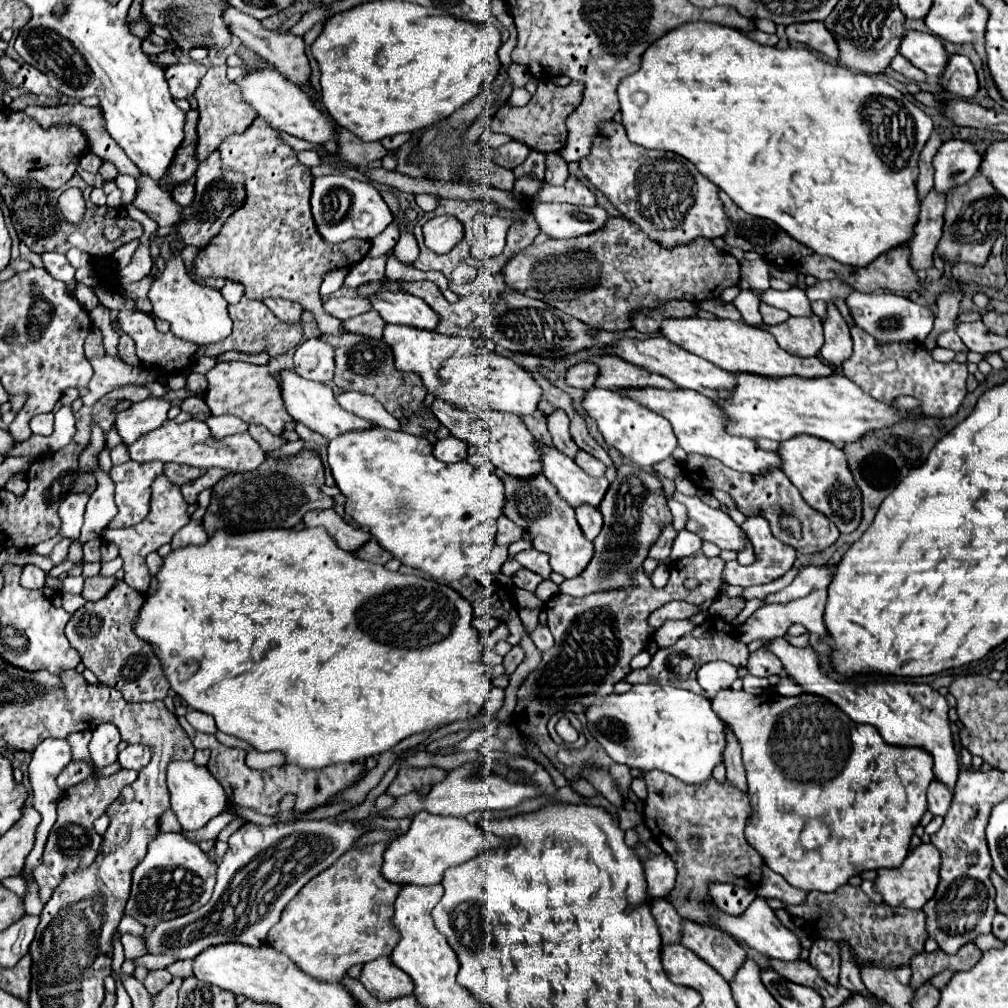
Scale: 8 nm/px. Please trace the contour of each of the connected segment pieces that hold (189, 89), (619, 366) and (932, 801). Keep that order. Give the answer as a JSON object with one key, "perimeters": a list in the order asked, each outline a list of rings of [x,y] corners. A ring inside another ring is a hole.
{"perimeters":[[[[178,63],[178,65],[164,67],[164,75],[170,85],[172,97],[174,99],[188,99],[196,91],[206,69],[208,67],[200,65],[200,63],[186,63],[186,65]]],[[[600,355],[592,357],[592,361],[600,367],[600,375],[594,383],[594,387],[602,389],[644,389],[644,387],[656,387],[656,389],[678,389],[676,383],[672,383],[668,377],[660,377],[656,373],[650,373],[642,367],[636,367],[616,355]]],[[[932,781],[928,787],[928,811],[932,815],[944,817],[952,803],[952,793],[940,781]]]]}

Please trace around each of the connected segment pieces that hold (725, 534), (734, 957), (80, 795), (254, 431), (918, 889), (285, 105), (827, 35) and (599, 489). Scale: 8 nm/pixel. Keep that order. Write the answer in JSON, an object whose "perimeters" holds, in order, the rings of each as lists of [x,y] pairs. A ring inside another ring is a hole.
{"perimeters":[[[[674,493],[674,499],[688,507],[688,523],[686,529],[698,533],[704,541],[718,545],[720,549],[742,551],[746,545],[744,531],[720,509],[708,507],[700,497],[688,497],[682,493]]],[[[684,921],[682,945],[714,967],[728,983],[746,961],[746,951],[734,937],[720,929],[700,927],[698,923]]],[[[122,769],[110,777],[98,777],[92,773],[78,785],[64,791],[62,799],[58,801],[58,819],[46,841],[42,863],[36,867],[36,871],[32,871],[36,883],[40,885],[40,899],[44,903],[50,899],[50,895],[60,885],[60,881],[66,873],[84,869],[86,865],[90,865],[94,861],[94,857],[98,855],[100,843],[102,843],[102,837],[94,831],[94,821],[106,813],[108,805],[120,795],[120,791],[126,785],[132,785],[136,781],[136,777],[138,777],[138,773],[130,771],[130,769]]],[[[250,425],[248,427],[248,433],[252,435],[252,439],[256,439],[256,443],[260,443],[260,447],[264,447],[264,451],[278,449],[280,445],[286,443],[282,437],[272,435],[264,425]]],[[[922,843],[918,849],[914,849],[906,863],[902,863],[896,869],[880,869],[876,879],[876,889],[882,893],[884,901],[892,907],[906,907],[906,909],[922,909],[928,899],[936,893],[938,881],[940,881],[940,851],[932,843]]],[[[272,67],[262,71],[252,71],[250,75],[238,77],[236,85],[240,87],[244,99],[256,109],[258,115],[262,115],[274,129],[284,131],[288,135],[294,135],[298,139],[306,139],[316,145],[324,145],[326,141],[336,139],[336,125],[332,123],[328,113],[322,113],[310,99],[308,93],[304,93],[294,83],[288,83],[286,77],[282,77]]],[[[808,21],[808,23],[796,23],[786,27],[786,35],[790,41],[806,43],[808,47],[816,49],[818,53],[826,55],[828,59],[838,59],[838,47],[832,33],[824,27],[822,21]]],[[[540,445],[544,451],[544,475],[546,479],[556,487],[558,495],[570,505],[580,507],[584,503],[592,507],[600,507],[606,491],[608,491],[608,479],[606,477],[590,477],[586,475],[570,457],[560,453],[558,449]]]]}

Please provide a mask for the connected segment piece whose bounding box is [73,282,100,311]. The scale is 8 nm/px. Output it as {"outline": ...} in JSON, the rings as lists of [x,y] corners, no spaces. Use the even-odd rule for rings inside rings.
{"outline":[[[77,282],[73,295],[86,311],[92,311],[98,304],[100,304],[93,288],[80,282]]]}

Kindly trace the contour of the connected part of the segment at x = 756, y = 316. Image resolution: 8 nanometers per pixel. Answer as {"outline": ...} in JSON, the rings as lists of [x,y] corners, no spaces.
{"outline":[[[740,291],[740,293],[738,293],[738,297],[736,297],[732,303],[736,305],[736,309],[740,311],[742,319],[744,319],[748,325],[762,323],[760,311],[758,311],[760,299],[756,299],[756,295],[754,295],[752,291]]]}

